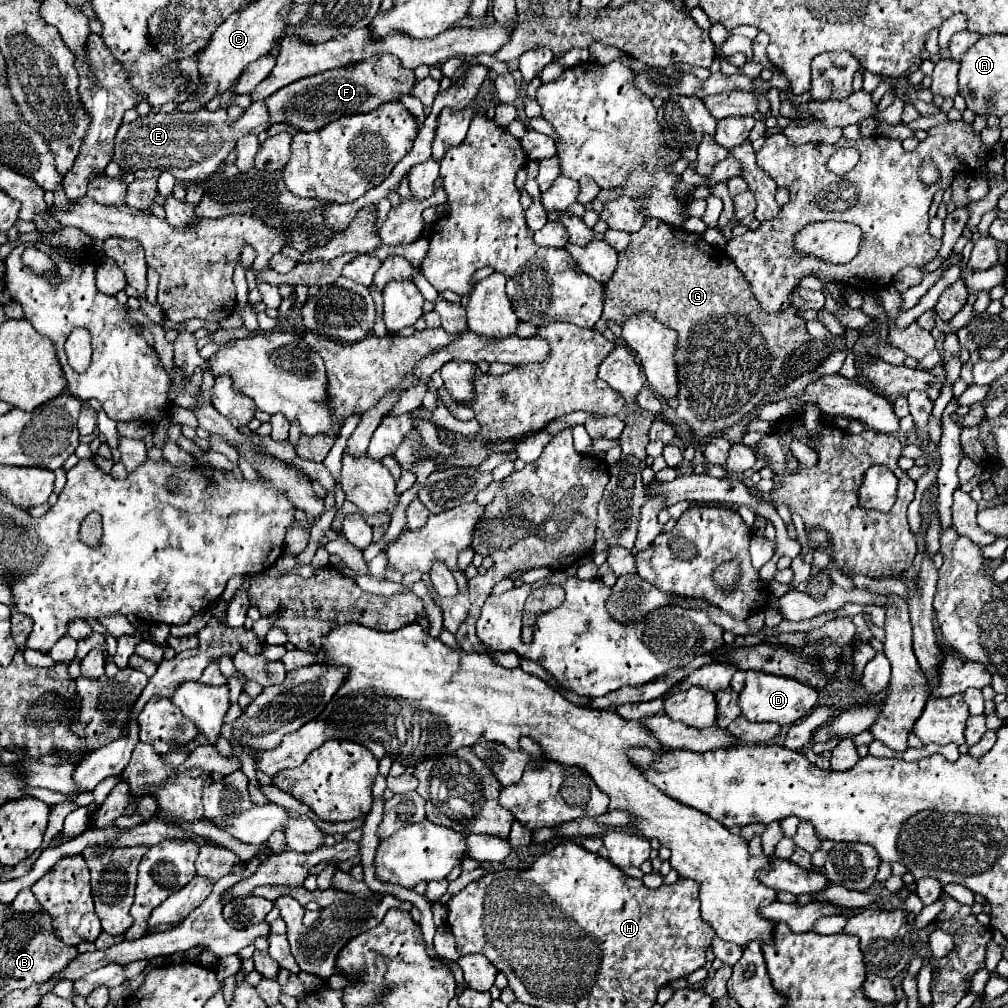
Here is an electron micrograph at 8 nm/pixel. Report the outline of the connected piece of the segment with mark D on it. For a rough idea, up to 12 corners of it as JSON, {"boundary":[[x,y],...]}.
{"boundary":[[748,670],[738,696],[750,722],[788,726],[808,716],[816,690]]}

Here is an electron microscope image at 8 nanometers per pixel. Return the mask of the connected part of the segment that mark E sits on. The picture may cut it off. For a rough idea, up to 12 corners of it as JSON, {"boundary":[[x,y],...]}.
{"boundary":[[264,100],[120,124],[114,162],[132,178],[202,184],[238,138],[270,128]]}

